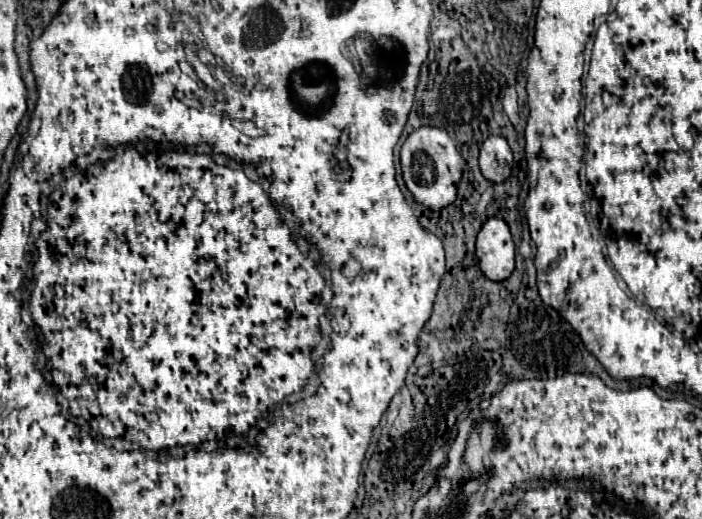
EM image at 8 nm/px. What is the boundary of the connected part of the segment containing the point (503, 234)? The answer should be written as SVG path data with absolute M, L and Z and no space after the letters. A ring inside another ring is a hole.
M491 217L477 235L477 259L483 275L491 281L507 279L515 269L515 243L509 225Z

